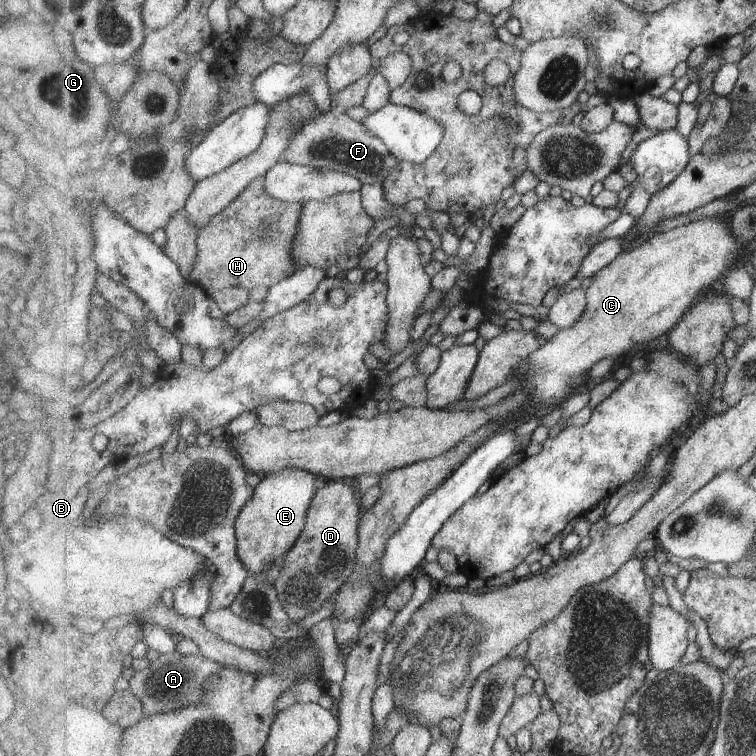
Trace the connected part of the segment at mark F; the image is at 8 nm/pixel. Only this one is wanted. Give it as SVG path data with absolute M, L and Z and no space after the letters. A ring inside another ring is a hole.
M379 68L373 71L369 70L363 78L359 78L357 82L354 82L351 86L347 86L345 90L332 94L332 109L328 113L323 114L323 116L319 116L317 120L313 120L311 124L305 124L303 130L292 137L291 144L285 152L285 162L313 166L313 168L319 170L343 172L355 176L355 178L361 180L362 184L371 185L378 183L383 185L385 180L389 178L389 174L391 174L393 170L397 170L397 164L399 164L398 158L391 154L391 150L389 150L389 147L381 138L377 138L377 136L373 136L373 134L369 132L369 128L367 128L365 124L353 120L353 118L347 114L348 109L362 105L365 102L370 80L378 71Z

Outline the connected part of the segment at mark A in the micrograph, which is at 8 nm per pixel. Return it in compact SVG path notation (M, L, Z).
M179 652L161 655L149 668L137 671L129 681L131 690L144 705L145 715L165 714L202 700L206 681L223 668L221 664L203 657L202 654L187 657Z

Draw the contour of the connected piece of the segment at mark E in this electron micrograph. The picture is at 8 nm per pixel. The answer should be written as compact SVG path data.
M287 468L262 477L255 486L255 494L236 520L239 558L251 575L261 574L295 546L306 527L311 500L318 491L315 487L317 478L311 472Z

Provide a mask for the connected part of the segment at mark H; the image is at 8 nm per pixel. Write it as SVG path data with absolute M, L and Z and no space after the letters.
M259 176L221 214L215 216L207 226L198 229L197 262L193 266L193 272L189 274L189 279L212 296L215 292L227 288L243 287L249 290L259 286L270 288L293 276L296 271L291 250L301 224L303 208L305 203L289 203L271 196L265 186L265 176Z

